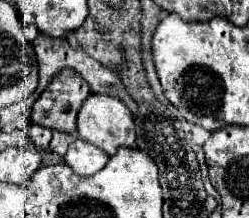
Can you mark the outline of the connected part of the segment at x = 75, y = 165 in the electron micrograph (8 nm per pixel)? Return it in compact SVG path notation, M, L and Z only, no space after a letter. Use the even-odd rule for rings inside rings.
M80 138L68 146L68 152L64 156L66 164L80 176L92 176L100 172L106 166L108 158L110 156L106 152Z

